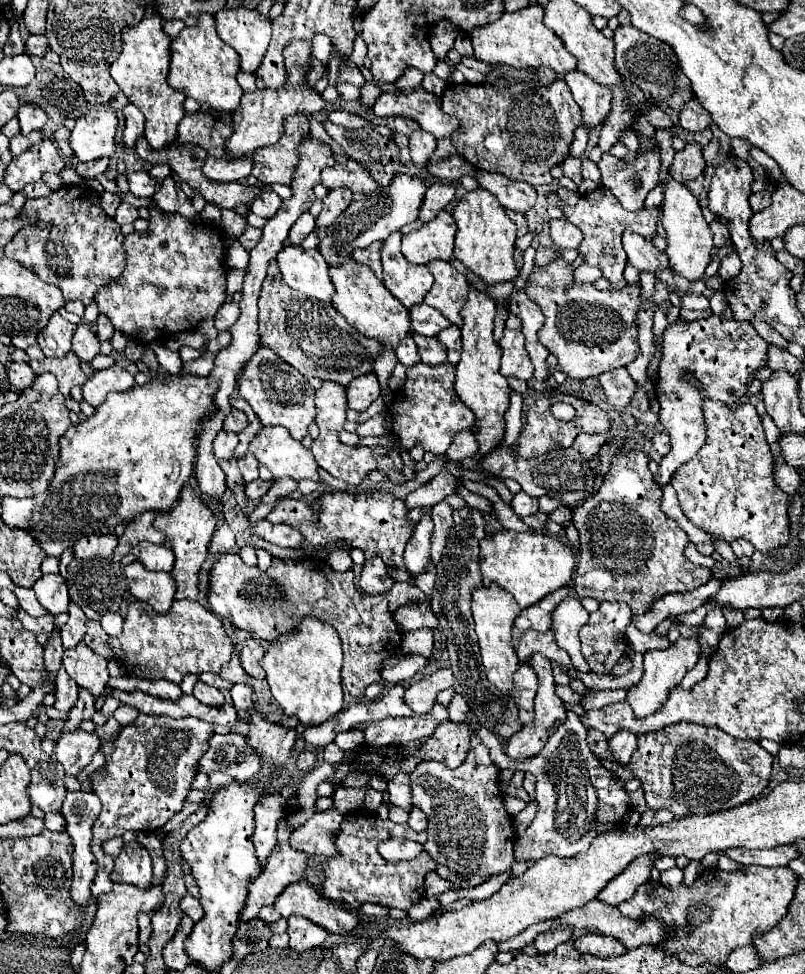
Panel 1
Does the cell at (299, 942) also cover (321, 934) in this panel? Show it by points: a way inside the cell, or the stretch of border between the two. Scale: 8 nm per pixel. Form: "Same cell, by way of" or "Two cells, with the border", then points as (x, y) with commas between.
Same cell, by way of (310, 939)

